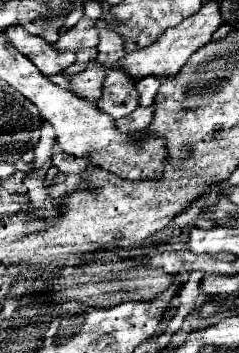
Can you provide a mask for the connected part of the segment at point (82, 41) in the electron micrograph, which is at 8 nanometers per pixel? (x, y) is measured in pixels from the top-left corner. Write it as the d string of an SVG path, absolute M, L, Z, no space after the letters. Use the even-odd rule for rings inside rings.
M83 16L77 26L73 26L69 32L59 36L59 40L55 42L55 48L63 52L81 52L83 48L97 46L97 38L99 38L97 22Z

